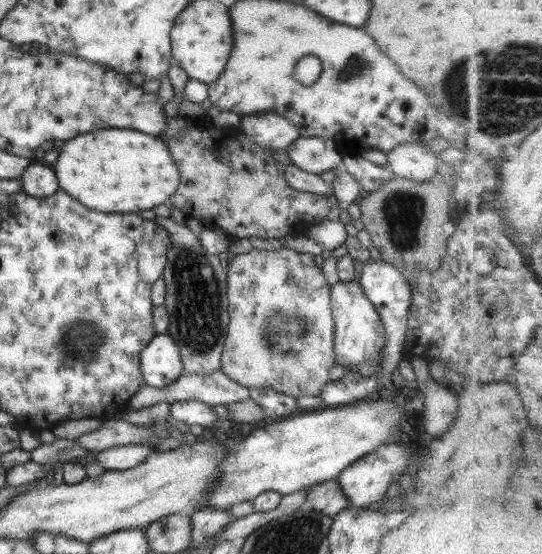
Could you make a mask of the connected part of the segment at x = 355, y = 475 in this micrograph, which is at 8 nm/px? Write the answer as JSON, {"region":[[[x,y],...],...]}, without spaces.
{"region":[[[390,438],[390,441],[377,447],[375,451],[365,454],[342,469],[335,480],[346,497],[349,507],[365,508],[369,503],[379,499],[385,500],[385,493],[389,483],[393,481],[393,475],[399,477],[407,471],[406,466],[411,454],[409,448],[397,444],[397,440]]]}

